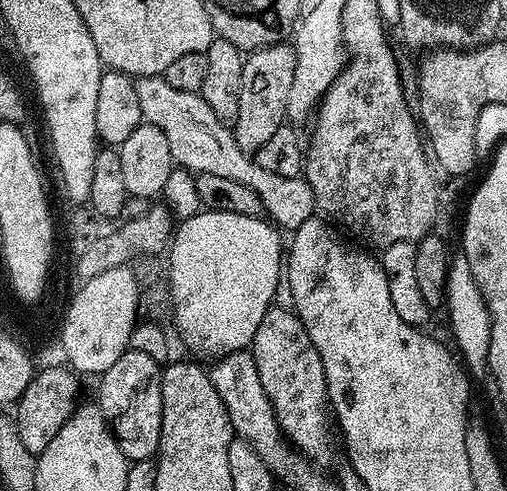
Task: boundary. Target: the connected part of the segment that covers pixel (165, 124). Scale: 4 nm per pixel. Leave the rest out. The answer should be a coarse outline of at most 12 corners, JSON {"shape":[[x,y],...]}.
{"shape":[[161,76],[135,87],[171,160],[253,188],[293,232],[316,209],[307,179],[265,172],[202,93]]}

